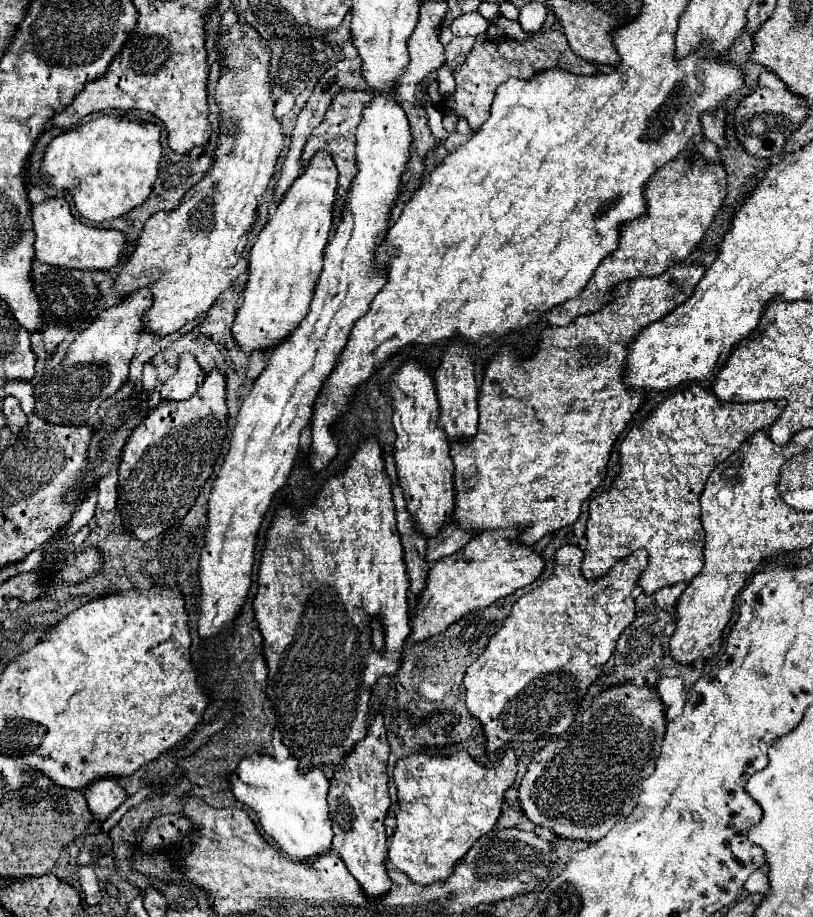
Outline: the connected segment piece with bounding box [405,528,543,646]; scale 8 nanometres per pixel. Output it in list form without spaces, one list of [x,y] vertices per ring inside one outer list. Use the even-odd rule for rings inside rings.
[[[517,528],[479,532],[453,556],[437,560],[427,574],[427,588],[423,588],[423,594],[419,594],[419,600],[415,600],[409,610],[411,632],[405,640],[405,646],[429,640],[439,632],[445,632],[449,624],[467,612],[483,610],[499,598],[513,594],[517,588],[535,582],[543,570],[543,556],[533,552],[533,548],[513,544],[515,536]]]

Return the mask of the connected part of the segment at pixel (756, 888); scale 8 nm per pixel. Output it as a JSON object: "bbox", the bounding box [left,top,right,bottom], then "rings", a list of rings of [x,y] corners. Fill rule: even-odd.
{"bbox":[745,868,769,894],"rings":[[[759,868],[753,872],[753,876],[745,882],[745,890],[747,892],[761,892],[761,894],[767,894],[769,892],[769,868]]]}

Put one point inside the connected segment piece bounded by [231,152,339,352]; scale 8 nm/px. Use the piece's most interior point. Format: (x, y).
(284, 264)

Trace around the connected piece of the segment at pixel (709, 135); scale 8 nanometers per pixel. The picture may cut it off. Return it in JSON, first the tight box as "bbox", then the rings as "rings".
{"bbox":[701,108,729,148],"rings":[[[719,108],[715,114],[701,116],[701,126],[703,126],[705,138],[719,148],[727,148],[727,144],[729,144],[725,138],[725,128],[727,128],[725,116],[727,116],[727,112],[723,108]]]}

